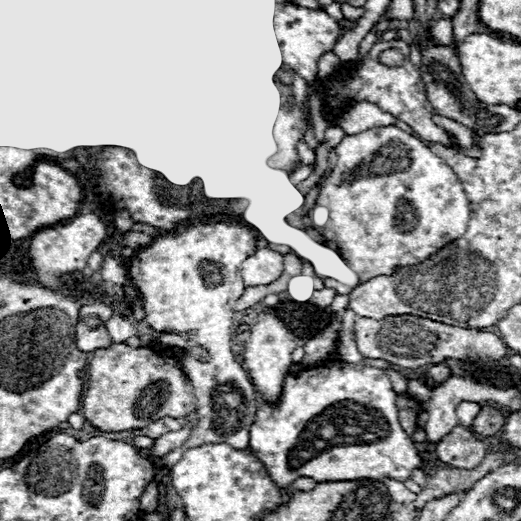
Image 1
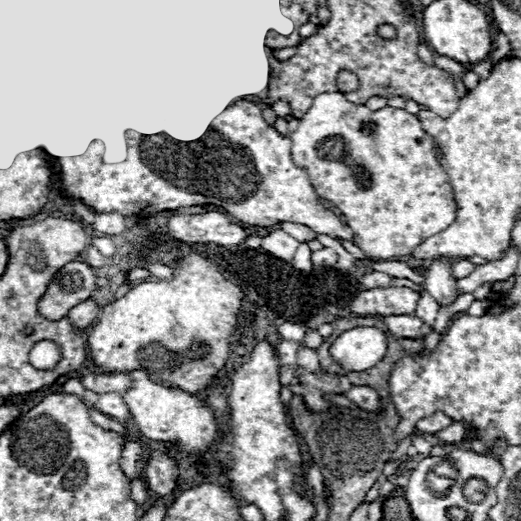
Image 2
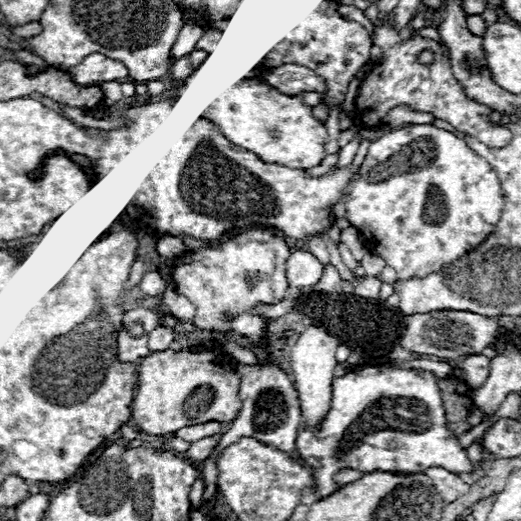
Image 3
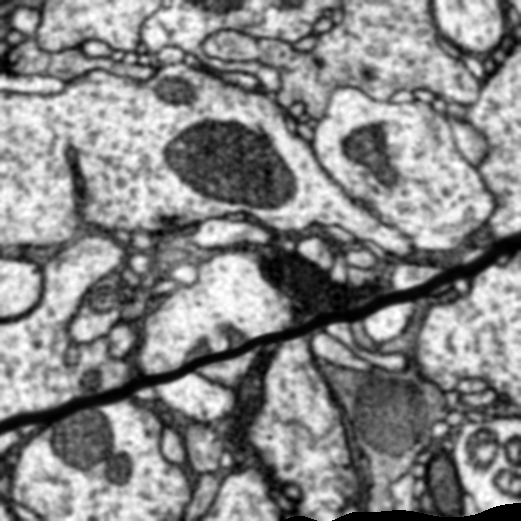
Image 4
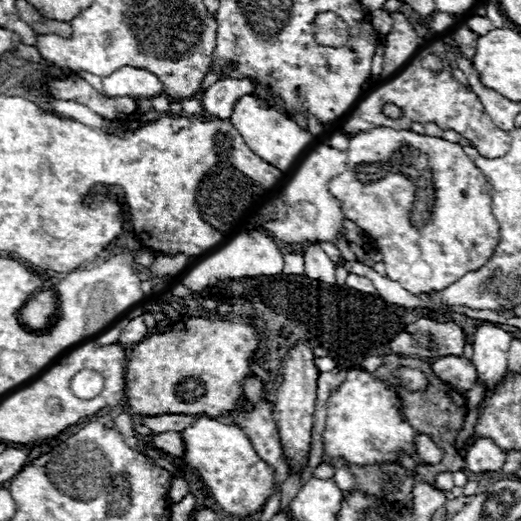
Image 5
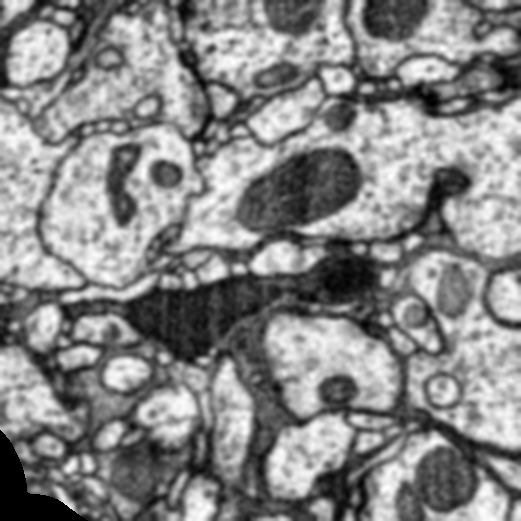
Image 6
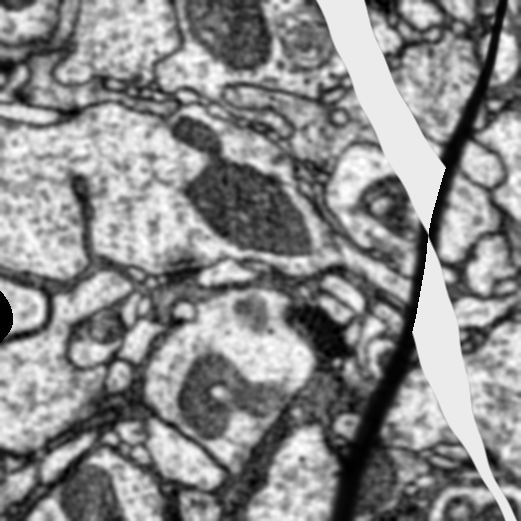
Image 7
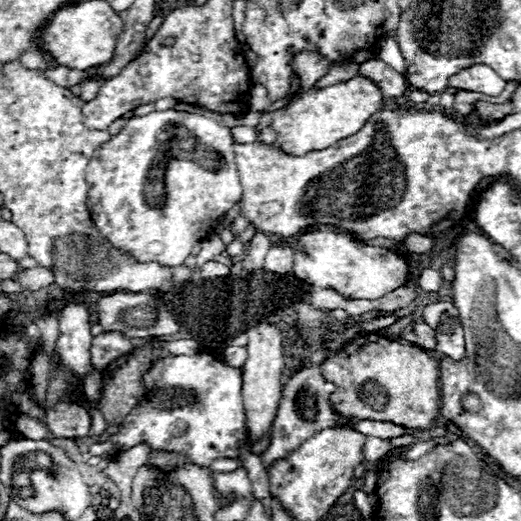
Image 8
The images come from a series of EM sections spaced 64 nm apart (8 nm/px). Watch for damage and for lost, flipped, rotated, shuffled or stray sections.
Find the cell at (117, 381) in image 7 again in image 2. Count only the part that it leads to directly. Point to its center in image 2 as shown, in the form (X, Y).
(82, 316)

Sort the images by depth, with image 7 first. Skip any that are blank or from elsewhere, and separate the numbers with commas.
7, 4, 2, 6, 5, 8, 3, 1

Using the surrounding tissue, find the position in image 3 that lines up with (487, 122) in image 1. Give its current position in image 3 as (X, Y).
(517, 110)

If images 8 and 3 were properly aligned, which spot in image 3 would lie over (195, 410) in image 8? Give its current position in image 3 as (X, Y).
(379, 423)

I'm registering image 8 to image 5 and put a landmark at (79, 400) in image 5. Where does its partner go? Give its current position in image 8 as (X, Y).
(476, 419)

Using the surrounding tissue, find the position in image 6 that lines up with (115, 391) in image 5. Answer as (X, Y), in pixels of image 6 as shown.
(415, 396)

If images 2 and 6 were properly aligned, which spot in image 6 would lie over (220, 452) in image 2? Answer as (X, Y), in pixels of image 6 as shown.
(265, 483)

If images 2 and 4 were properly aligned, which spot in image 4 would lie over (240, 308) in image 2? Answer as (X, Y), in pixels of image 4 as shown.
(278, 312)

